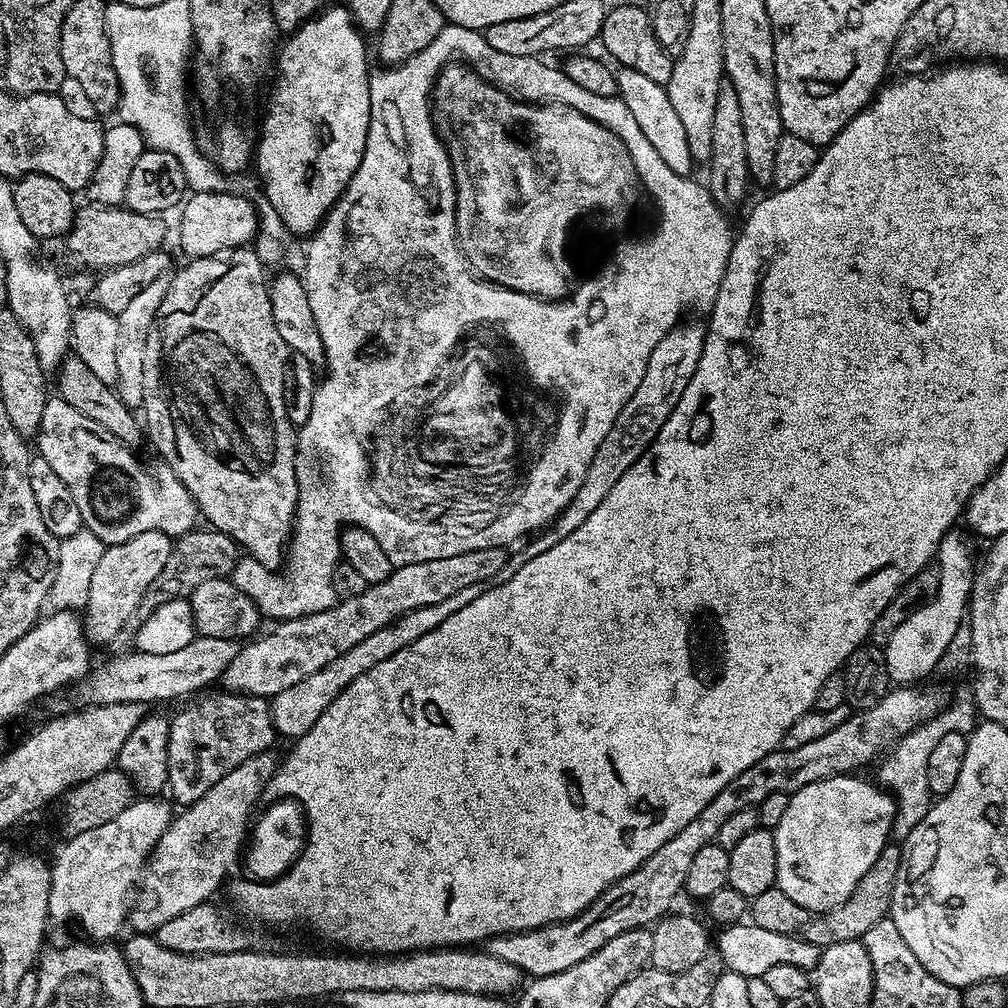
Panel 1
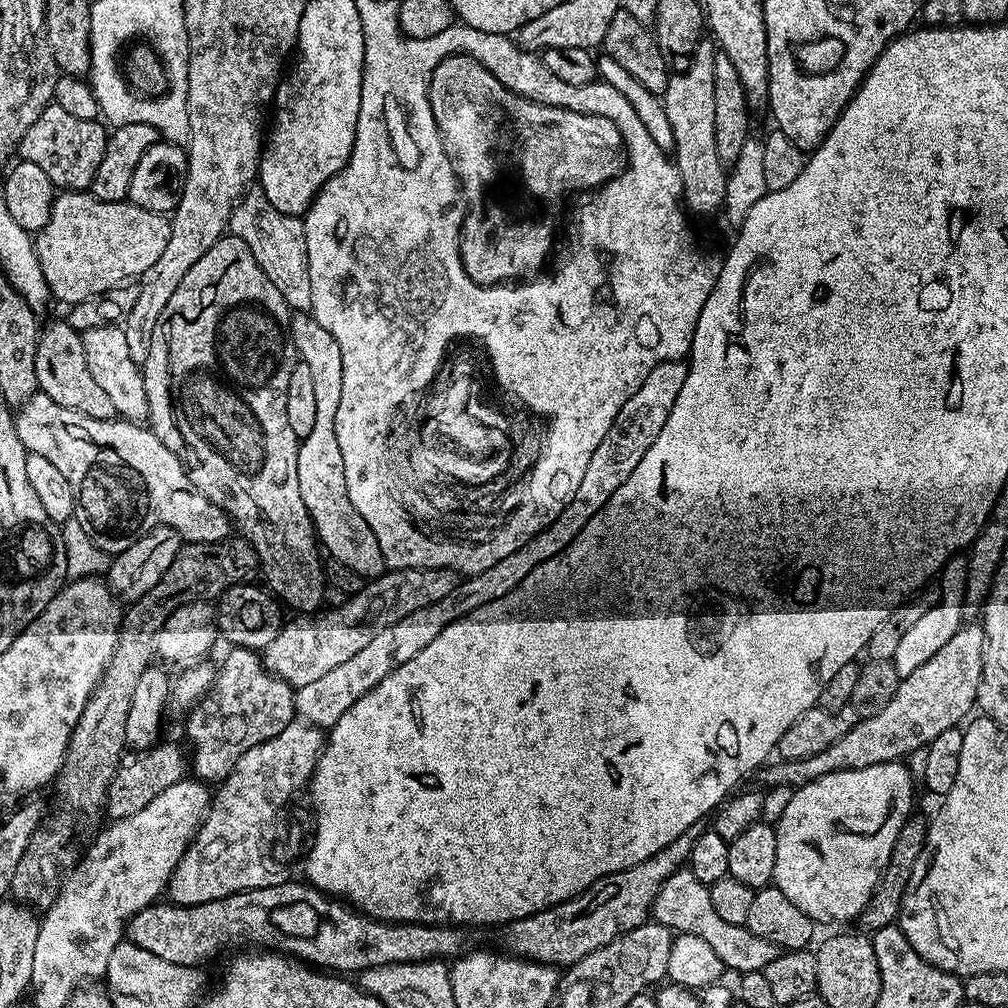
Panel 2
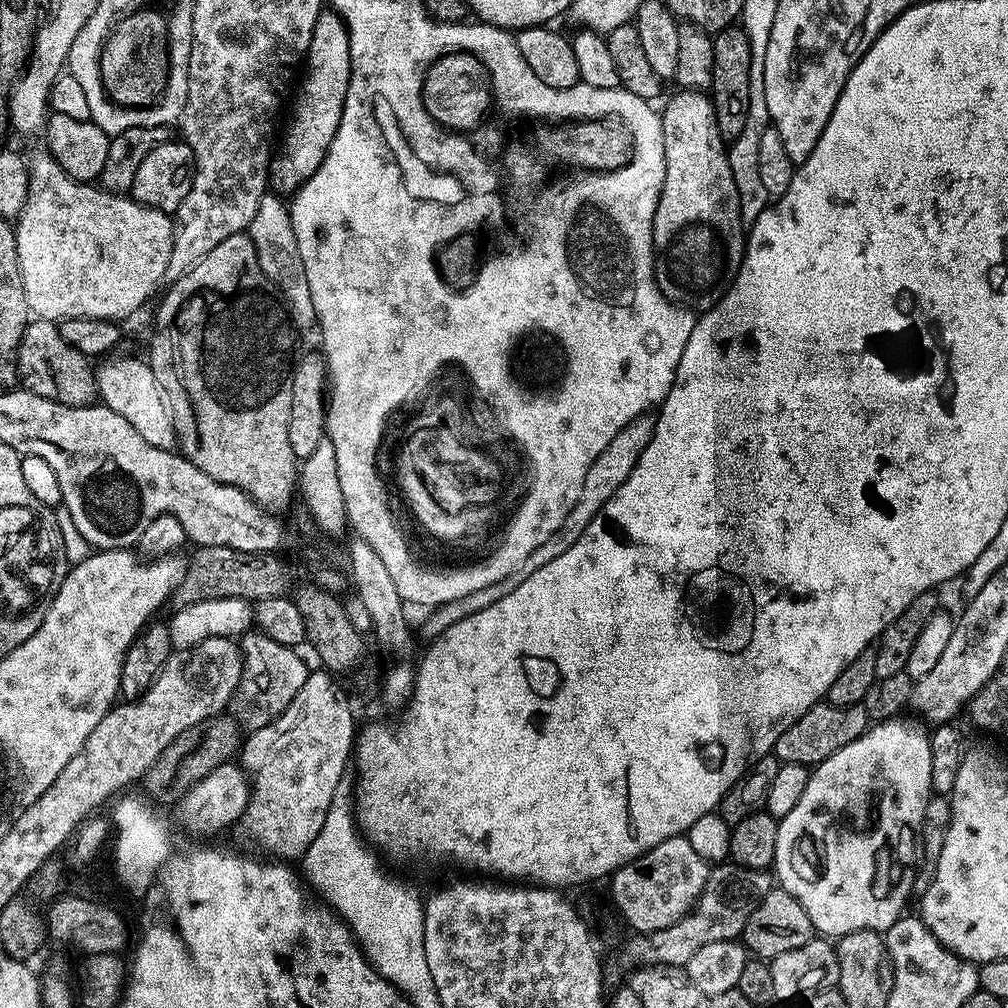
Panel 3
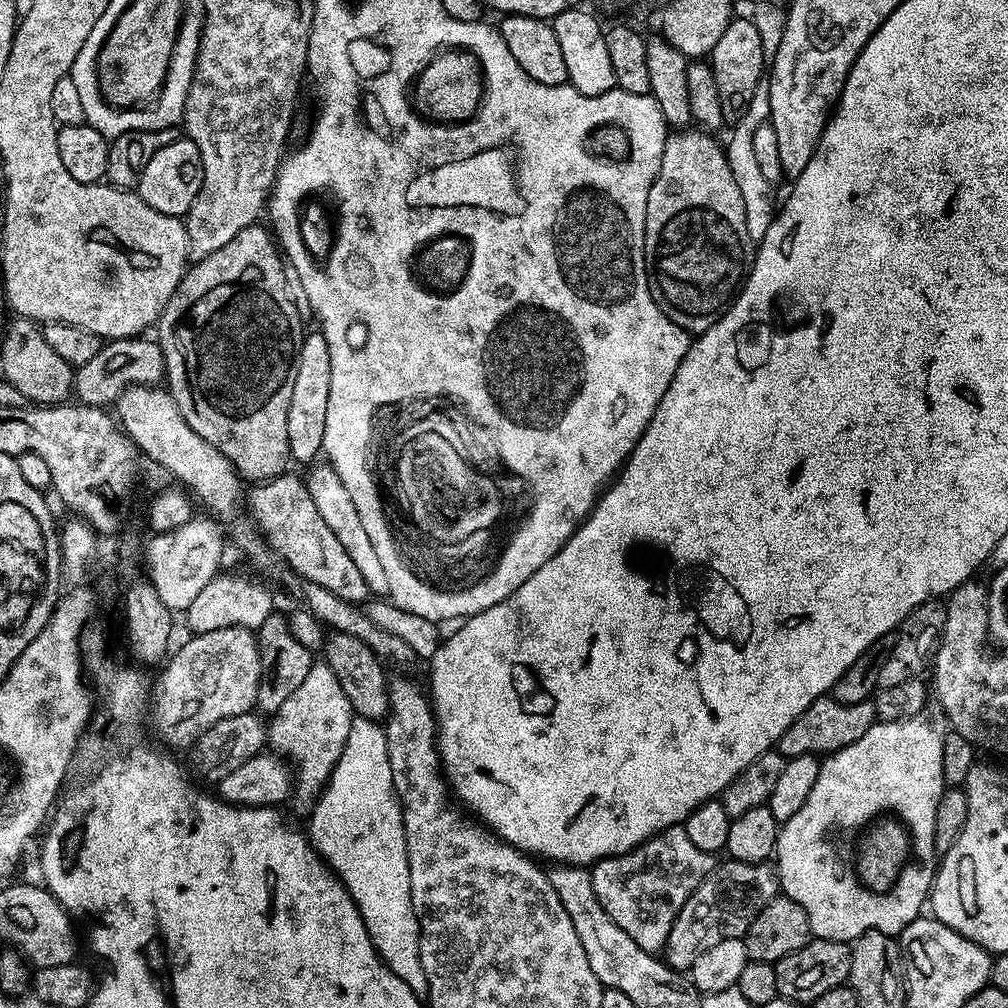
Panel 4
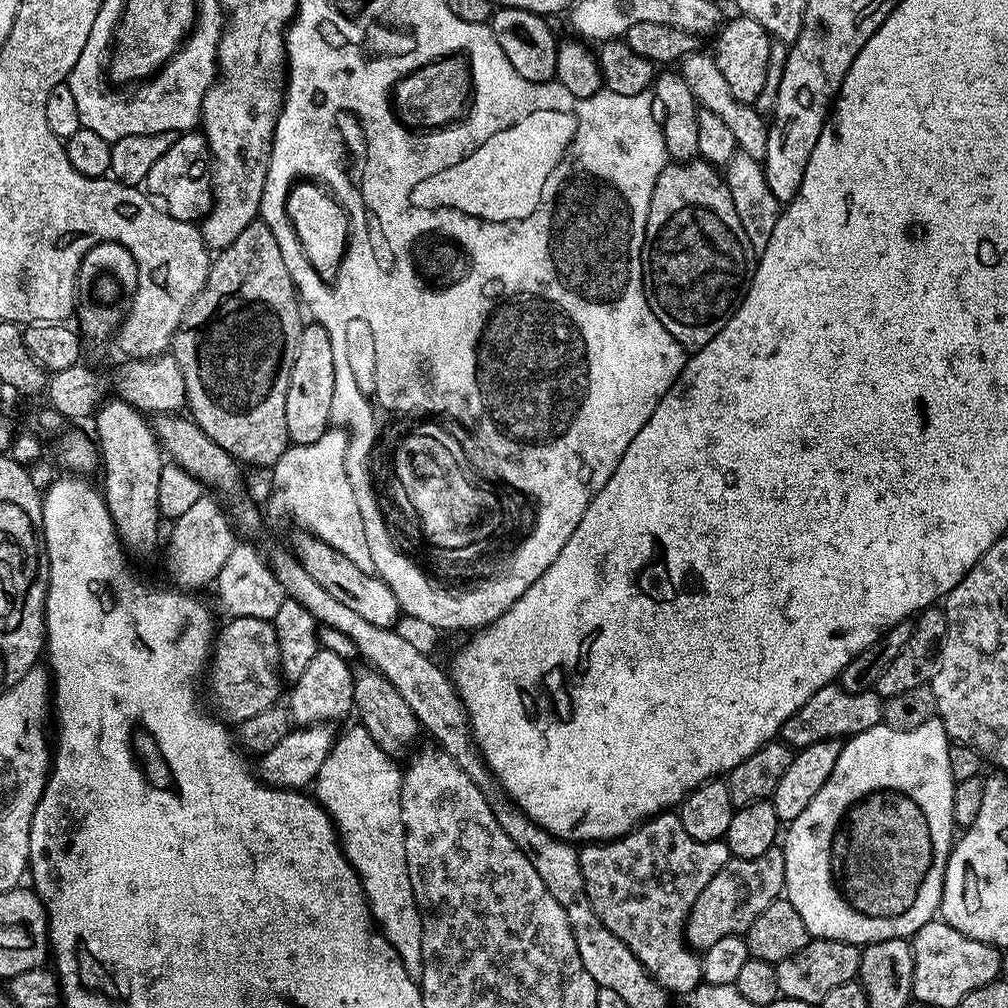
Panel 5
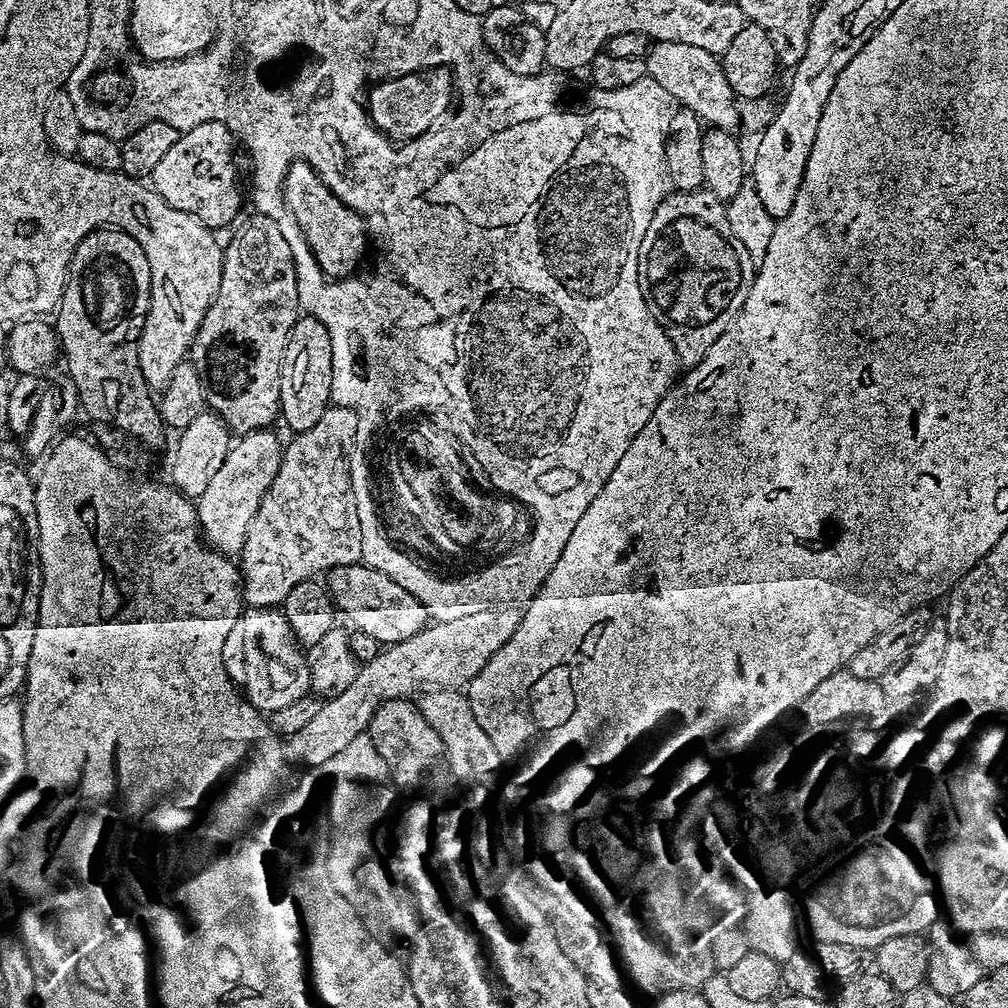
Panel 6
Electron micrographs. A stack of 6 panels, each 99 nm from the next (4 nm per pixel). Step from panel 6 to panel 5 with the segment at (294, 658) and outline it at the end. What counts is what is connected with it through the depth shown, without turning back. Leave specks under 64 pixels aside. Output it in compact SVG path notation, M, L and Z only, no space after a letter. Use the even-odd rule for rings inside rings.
M231 618L227 623L221 632L219 629L215 633L210 648L212 696L220 707L219 715L225 721L239 722L277 703L276 632L269 621L258 618Z

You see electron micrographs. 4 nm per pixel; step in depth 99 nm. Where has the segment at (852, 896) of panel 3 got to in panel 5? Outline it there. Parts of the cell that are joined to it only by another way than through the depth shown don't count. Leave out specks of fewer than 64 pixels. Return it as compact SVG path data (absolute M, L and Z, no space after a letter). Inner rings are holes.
M933 718L922 722L920 727L914 729L894 729L887 726L866 730L862 736L851 737L850 742L845 743L840 749L837 760L834 762L834 770L830 770L830 778L810 798L810 806L802 810L798 818L794 818L787 825L782 836L782 847L785 854L785 884L783 891L786 898L802 914L802 922L806 922L809 937L823 938L826 940L841 940L844 944L867 946L883 940L897 938L910 938L922 926L926 926L928 920L937 919L938 905L944 889L944 866L946 858L952 853L954 835L954 821L952 819L952 789L954 781L950 774L950 754L946 750L946 735L943 722L939 718ZM892 788L900 788L900 792L908 792L924 812L928 812L928 828L932 828L932 868L928 868L928 876L916 876L912 884L908 884L908 892L900 892L900 900L908 900L908 912L888 912L888 920L868 920L864 912L852 912L844 900L840 900L840 892L832 888L832 876L828 876L828 852L837 841L832 836L832 828L836 828L836 816L844 812L844 804L848 800L858 801L871 797L871 792L887 794Z

